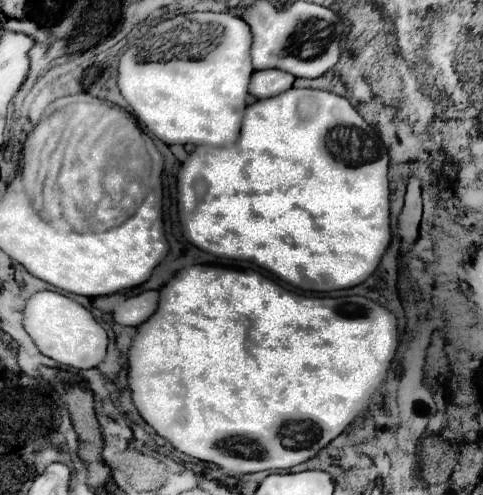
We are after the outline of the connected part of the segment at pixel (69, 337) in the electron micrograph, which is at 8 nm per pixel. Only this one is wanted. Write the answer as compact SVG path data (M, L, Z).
M59 292L33 294L23 308L23 328L41 354L53 358L59 364L81 370L95 368L99 362L103 362L109 344L107 332L95 322L91 312Z

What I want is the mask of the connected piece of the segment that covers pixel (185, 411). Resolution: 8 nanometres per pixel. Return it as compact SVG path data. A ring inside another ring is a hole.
M195 264L189 268L179 270L163 288L159 288L159 308L155 314L145 320L143 324L137 326L135 340L129 346L129 370L127 370L127 384L131 388L131 400L141 414L141 418L173 448L179 452L193 456L203 462L217 464L231 476L241 476L241 474L253 474L261 470L285 470L293 468L295 464L301 464L309 458L313 458L323 446L327 446L333 438L337 438L353 420L357 414L365 412L371 398L379 392L379 386L383 384L391 360L395 356L395 350L399 346L397 338L397 320L395 316L383 308L381 304L363 298L363 296L345 296L345 298L311 298L311 296L299 296L295 292L289 292L275 284L273 280L265 278L261 272L255 270L231 270L231 268L219 268L211 264ZM301 420L311 420L319 428L319 438L303 450L291 450L285 448L279 440L279 430L283 424L289 422L301 422ZM229 440L245 440L245 446L251 450L249 456L243 454L233 454L229 448Z

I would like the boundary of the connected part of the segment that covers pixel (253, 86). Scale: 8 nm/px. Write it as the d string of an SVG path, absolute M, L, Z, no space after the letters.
M259 70L253 72L249 82L249 94L255 98L269 98L277 96L277 92L285 92L293 86L295 76L283 70Z

